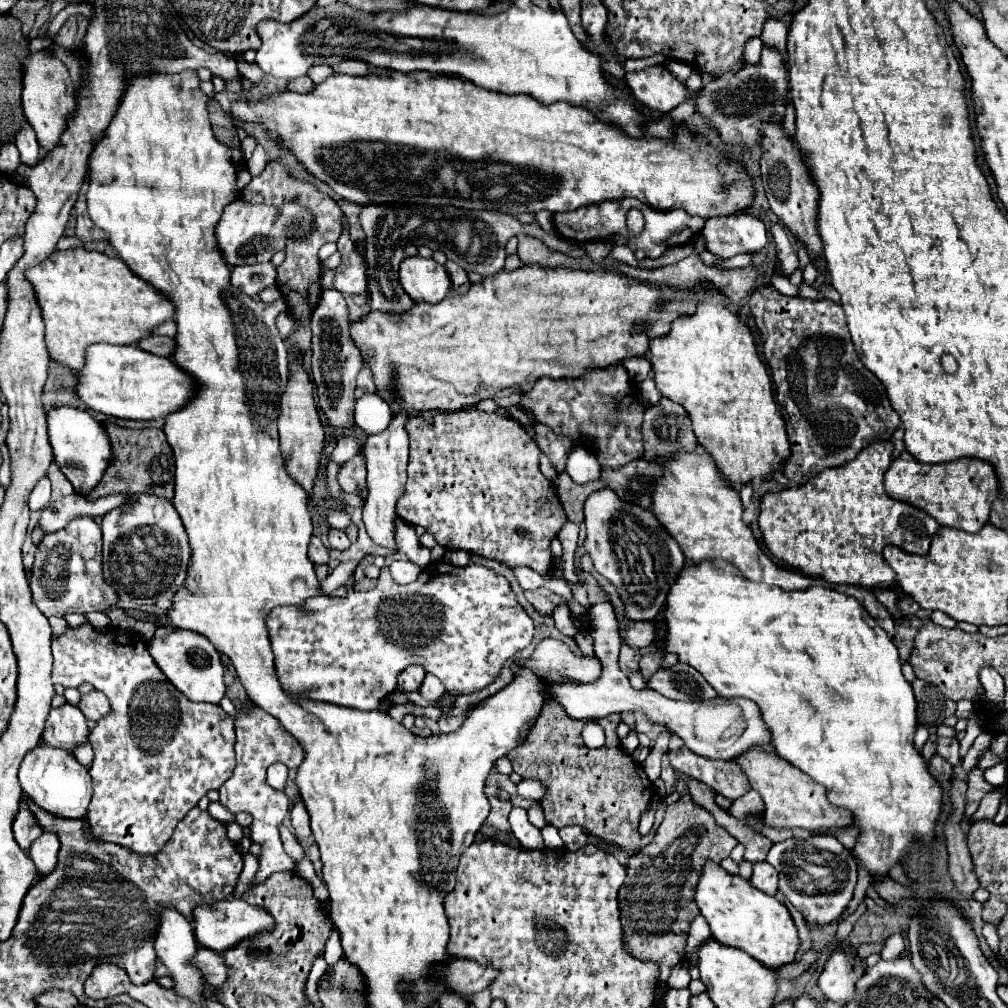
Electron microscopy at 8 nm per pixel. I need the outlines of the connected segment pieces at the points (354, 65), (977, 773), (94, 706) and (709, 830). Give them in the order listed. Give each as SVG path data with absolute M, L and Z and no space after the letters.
M343 60L343 62L333 64L331 68L337 74L351 74L351 76L359 76L359 74L367 74L369 72L367 64L363 64L361 60Z
M975 768L969 772L969 780L967 780L967 804L965 804L965 816L971 816L977 806L979 806L979 800L989 792L989 790L995 790L995 786L987 784L985 778L983 778L983 770Z
M91 690L89 694L83 694L77 708L89 718L89 720L101 720L103 716L107 716L111 710L109 710L109 700L103 692L99 690Z
M679 780L675 790L683 792L681 800L667 806L653 842L627 860L627 876L619 888L623 946L631 956L659 966L659 984L665 984L671 970L685 958L689 926L699 914L695 888L705 862L719 864L737 846L737 840L717 826L705 808L691 800L685 782Z

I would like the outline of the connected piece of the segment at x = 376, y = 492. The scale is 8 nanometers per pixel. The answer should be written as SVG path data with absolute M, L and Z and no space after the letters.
M399 412L393 416L391 424L381 432L367 438L365 444L365 460L367 460L367 486L369 498L363 506L363 522L371 540L389 552L395 552L395 522L397 522L397 500L405 492L407 480L407 460L409 460L409 436L405 432L407 414Z

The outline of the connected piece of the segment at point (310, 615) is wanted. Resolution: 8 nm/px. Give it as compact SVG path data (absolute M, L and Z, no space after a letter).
M439 562L435 566L427 566L427 570L419 576L419 580L411 582L411 584L397 584L391 580L389 570L383 568L381 576L377 580L377 586L373 590L353 590L349 592L345 598L333 598L333 596L315 596L315 598L307 598L303 604L299 606L275 606L269 614L267 614L267 630L269 630L269 638L271 638L271 648L275 654L275 670L277 670L277 678L281 682L281 686L291 694L291 696L299 696L299 698L309 698L309 700L319 700L319 702L327 702L327 704L337 704L337 706L345 706L345 708L359 708L359 710L379 710L381 702L395 692L397 686L397 674L401 670L405 670L407 666L420 665L428 673L435 674L447 690L459 692L459 694L469 694L469 692L477 692L483 690L487 684L491 684L501 666L515 656L519 650L523 650L525 646L531 644L533 638L533 622L527 616L527 612L517 604L515 594L509 586L509 582L503 576L497 576L493 570L479 566L479 564L467 564L465 568L457 568L449 562Z

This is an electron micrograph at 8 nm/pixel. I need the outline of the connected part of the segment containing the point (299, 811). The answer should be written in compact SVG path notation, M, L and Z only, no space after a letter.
M301 800L295 802L295 806L293 806L293 810L291 810L291 822L293 822L293 826L295 826L295 836L297 836L297 840L301 840L301 838L305 838L305 836L311 834L309 814L307 814L307 808L305 808L305 804L303 804Z

